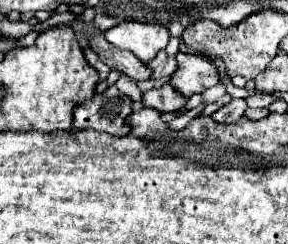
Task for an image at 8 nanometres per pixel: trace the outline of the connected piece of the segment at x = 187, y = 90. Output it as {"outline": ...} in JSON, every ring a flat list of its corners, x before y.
{"outline":[[177,53,177,61,179,69,171,77,171,85,185,97,203,93,205,89,219,83,219,71,209,57]]}

